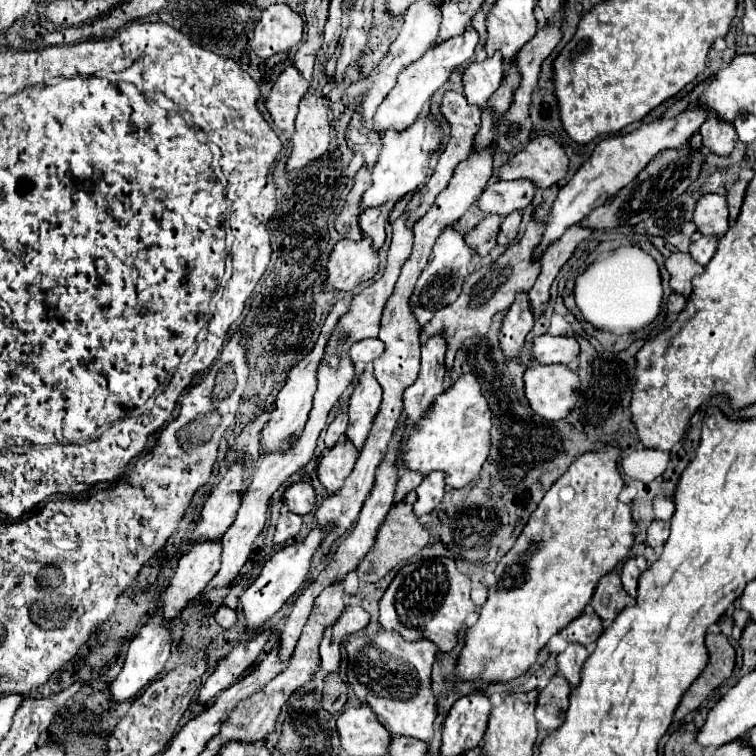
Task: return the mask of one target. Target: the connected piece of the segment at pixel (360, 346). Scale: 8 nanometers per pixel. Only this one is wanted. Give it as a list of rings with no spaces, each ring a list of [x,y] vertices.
[[[364,339],[352,345],[350,359],[352,363],[372,363],[380,353],[384,353],[384,343],[380,339]]]

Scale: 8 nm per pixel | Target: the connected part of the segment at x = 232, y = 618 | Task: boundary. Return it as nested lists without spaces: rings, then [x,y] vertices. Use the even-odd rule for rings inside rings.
[[[222,605],[218,611],[216,611],[216,621],[224,627],[224,629],[230,629],[230,627],[234,627],[236,625],[236,619],[238,619],[238,615],[236,615],[236,611],[234,609],[230,609],[230,607],[226,607],[226,605]]]

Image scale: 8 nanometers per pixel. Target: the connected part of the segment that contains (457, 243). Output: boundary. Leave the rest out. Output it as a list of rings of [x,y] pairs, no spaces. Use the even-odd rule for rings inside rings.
[[[448,227],[442,231],[442,235],[438,237],[438,241],[432,249],[428,265],[422,271],[422,275],[418,277],[416,289],[412,293],[412,311],[420,325],[428,323],[438,309],[444,309],[446,305],[456,301],[456,297],[460,297],[460,289],[464,287],[464,281],[468,279],[474,257],[476,257],[476,249],[472,249],[464,241],[464,233],[456,231],[454,227]]]

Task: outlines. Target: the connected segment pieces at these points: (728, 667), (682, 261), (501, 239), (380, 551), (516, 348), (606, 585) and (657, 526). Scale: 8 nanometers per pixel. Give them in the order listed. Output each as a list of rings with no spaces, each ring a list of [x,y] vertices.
[[[708,633],[706,635],[706,647],[708,647],[708,653],[710,653],[710,661],[708,661],[706,669],[702,671],[702,675],[694,681],[694,685],[684,693],[684,697],[678,705],[678,711],[676,711],[678,719],[696,711],[700,707],[700,703],[714,689],[718,689],[734,671],[736,651],[722,633],[718,633],[718,635]]]
[[[672,253],[666,259],[666,269],[670,273],[670,287],[674,293],[682,295],[682,297],[690,297],[692,293],[692,279],[700,273],[704,273],[704,267],[700,267],[696,261],[692,261],[692,257],[688,253]]]
[[[518,211],[516,213],[510,213],[508,217],[504,217],[502,227],[500,227],[500,233],[498,233],[498,245],[506,245],[508,247],[516,239],[520,221],[522,221],[522,217],[520,217]]]
[[[408,493],[404,497],[402,503],[394,505],[386,517],[386,521],[382,523],[382,527],[378,529],[378,537],[376,537],[376,545],[368,551],[368,555],[360,561],[358,569],[356,569],[356,575],[362,579],[362,581],[368,581],[368,583],[376,583],[380,581],[382,577],[386,577],[398,563],[402,561],[408,561],[412,559],[414,555],[418,555],[428,543],[430,543],[430,531],[426,529],[426,525],[420,523],[420,519],[416,517],[414,513],[414,503],[416,503],[416,493]]]
[[[518,293],[500,329],[500,349],[504,357],[516,359],[520,355],[520,349],[524,347],[526,335],[532,329],[532,325],[534,325],[534,315],[528,305],[528,295]]]
[[[608,573],[600,579],[596,593],[592,597],[592,607],[598,613],[598,617],[606,623],[612,623],[616,619],[616,615],[628,607],[634,605],[636,601],[624,591],[622,581],[616,573]]]
[[[652,521],[652,525],[648,527],[648,545],[652,549],[658,549],[666,543],[670,535],[670,523],[666,521]]]

